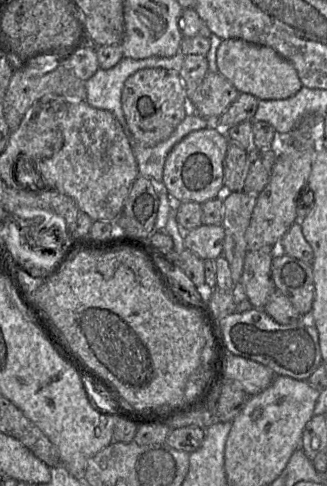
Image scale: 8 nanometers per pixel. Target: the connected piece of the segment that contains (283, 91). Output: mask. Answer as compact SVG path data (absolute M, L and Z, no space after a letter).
M241 39L222 40L216 52L218 73L239 93L251 94L259 100L280 100L294 96L302 83L293 65L268 46L251 44Z

